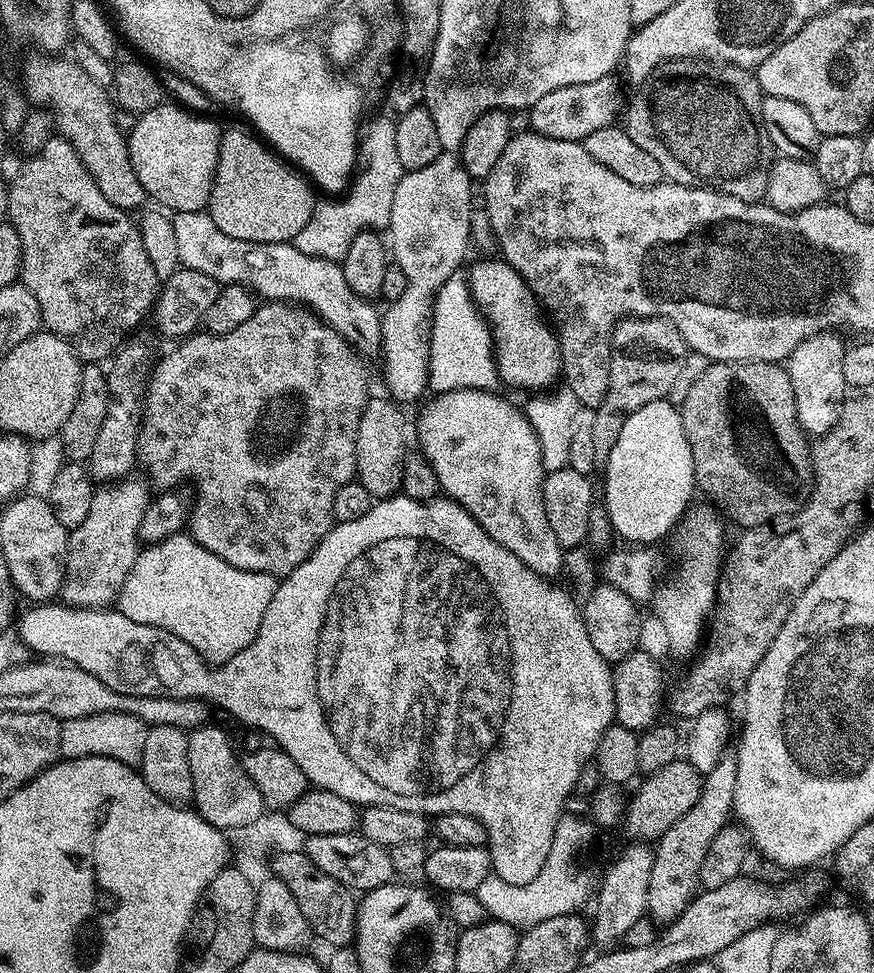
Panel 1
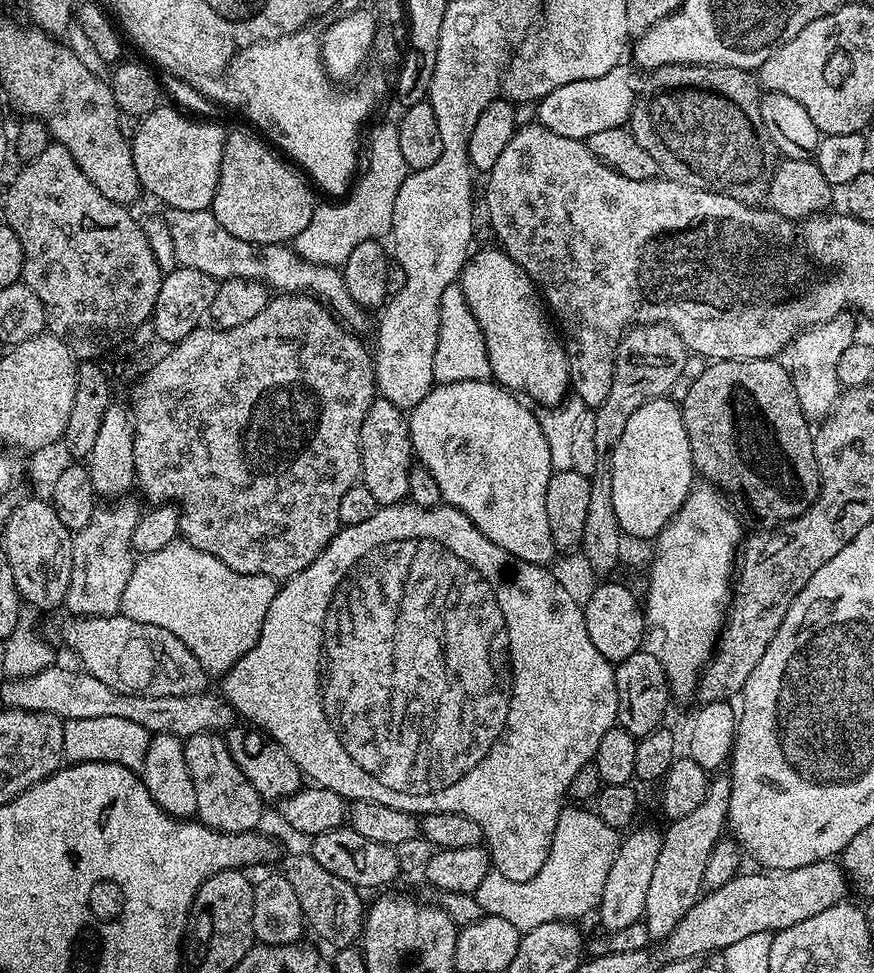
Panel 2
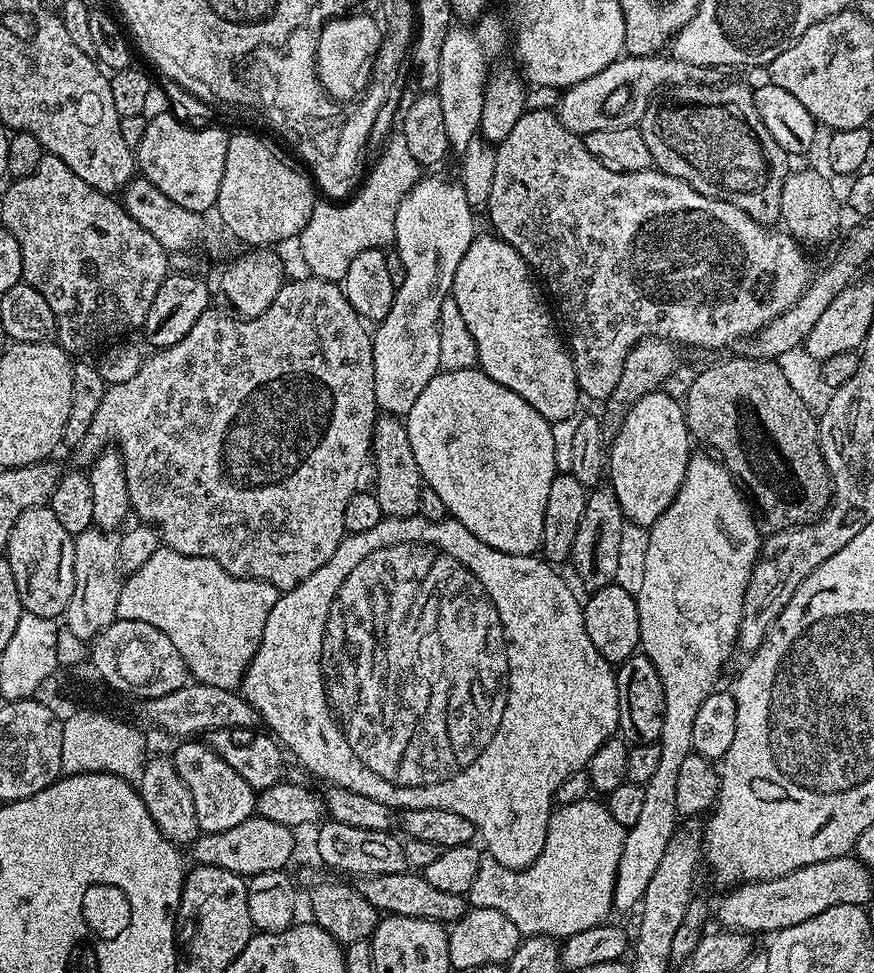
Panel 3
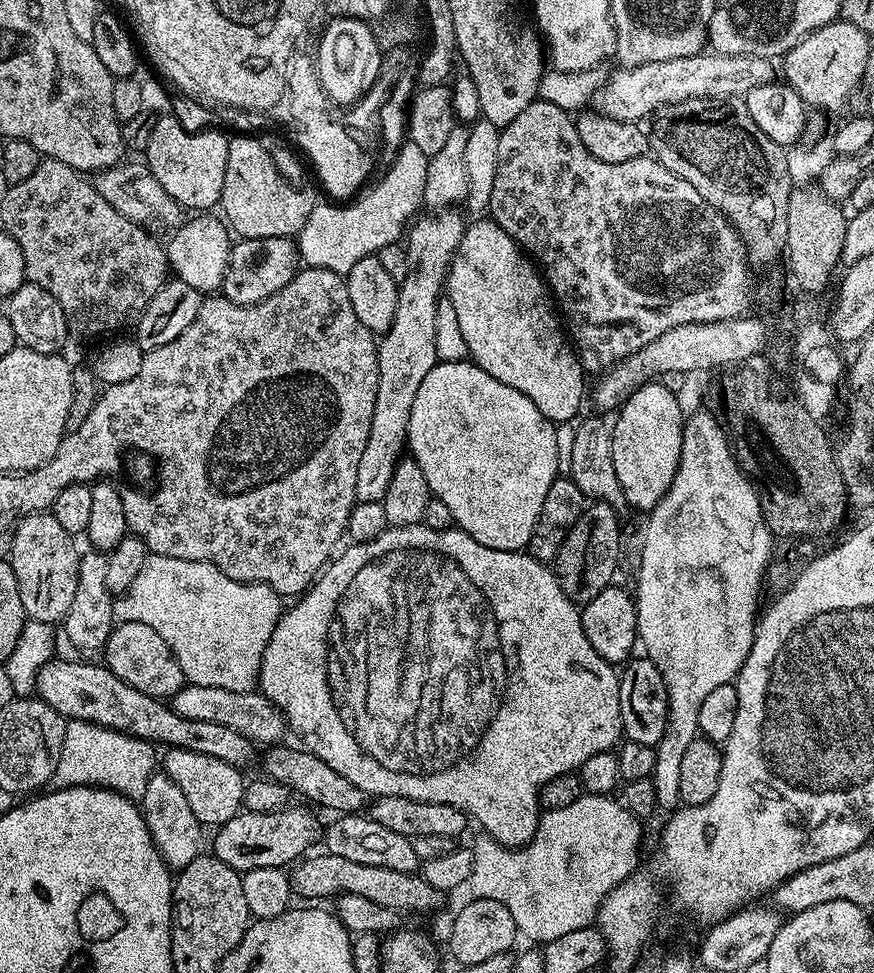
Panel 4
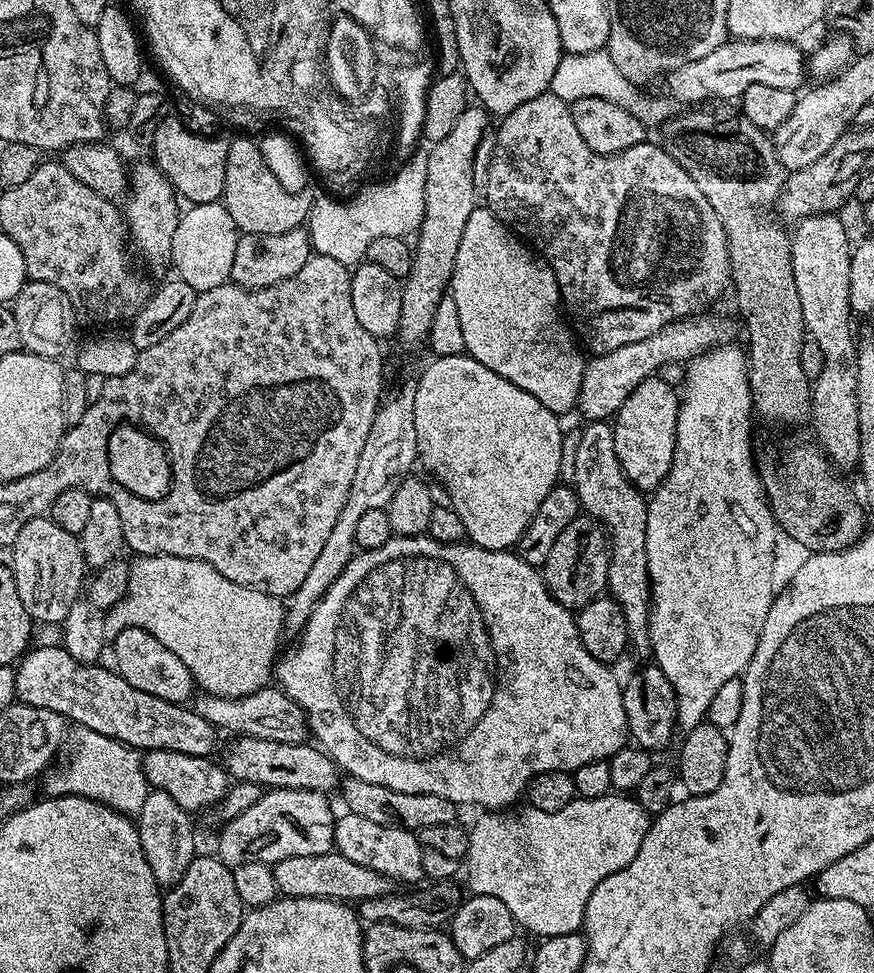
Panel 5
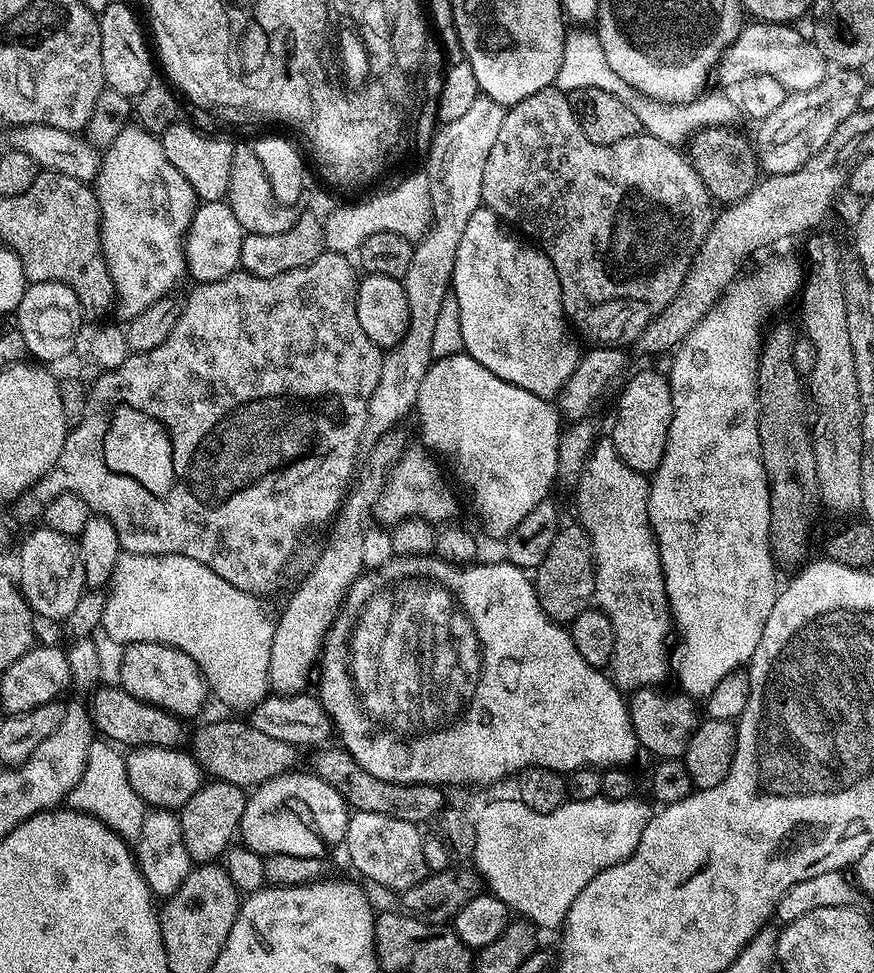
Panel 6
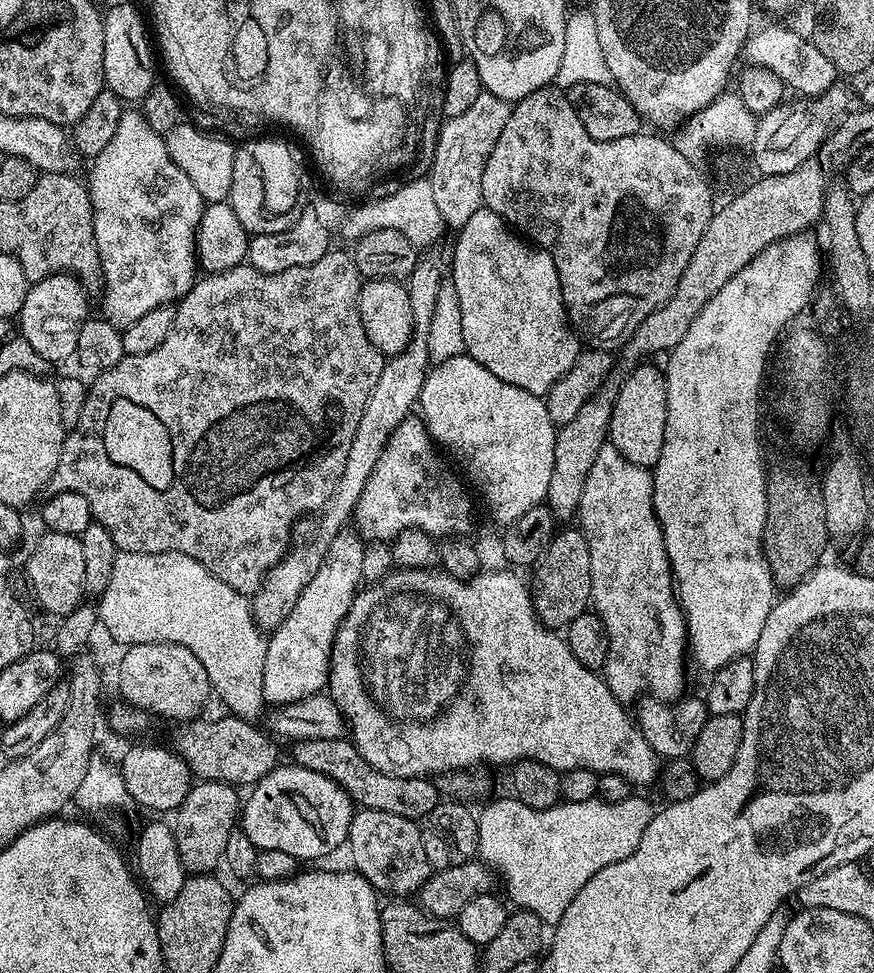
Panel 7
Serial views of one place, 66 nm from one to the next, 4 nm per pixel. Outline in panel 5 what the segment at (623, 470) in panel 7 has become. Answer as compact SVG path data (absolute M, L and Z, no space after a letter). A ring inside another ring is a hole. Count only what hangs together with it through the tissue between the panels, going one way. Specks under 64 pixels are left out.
M594 420L583 425L584 433L578 436L578 454L574 458L574 478L571 487L576 489L576 497L580 499L580 507L588 516L604 526L611 545L609 554L609 572L607 591L613 600L622 606L622 614L626 614L628 639L631 647L649 647L648 642L648 609L652 599L652 587L648 584L648 567L646 566L646 514L648 500L645 493L638 491L626 478L622 466L618 462L618 454L614 454L614 434L612 424L606 420Z

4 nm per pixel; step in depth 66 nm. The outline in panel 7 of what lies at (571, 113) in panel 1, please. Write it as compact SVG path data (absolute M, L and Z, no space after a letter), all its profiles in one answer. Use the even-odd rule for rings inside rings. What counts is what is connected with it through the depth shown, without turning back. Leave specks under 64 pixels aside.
M764 28L753 31L744 44L742 51L743 59L749 65L757 64L766 70L774 70L778 78L794 93L801 97L816 97L837 83L838 73L835 66L814 46L807 35L799 36L796 32L791 32L788 28Z

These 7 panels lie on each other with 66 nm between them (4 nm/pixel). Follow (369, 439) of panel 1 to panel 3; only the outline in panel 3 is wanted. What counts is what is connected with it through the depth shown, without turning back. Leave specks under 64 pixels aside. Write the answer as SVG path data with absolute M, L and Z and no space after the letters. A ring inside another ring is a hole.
M380 414L372 431L371 459L376 460L376 488L374 495L378 506L382 506L385 517L414 516L420 510L420 495L425 488L420 477L418 462L414 458L414 449L410 447L408 425L399 416Z

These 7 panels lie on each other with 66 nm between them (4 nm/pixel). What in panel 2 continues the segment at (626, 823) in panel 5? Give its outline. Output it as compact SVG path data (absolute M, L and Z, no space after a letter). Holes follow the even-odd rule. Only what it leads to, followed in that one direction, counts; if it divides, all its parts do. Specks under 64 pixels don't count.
M584 806L561 807L560 817L554 826L554 838L550 842L550 854L546 854L546 862L542 862L542 870L534 874L526 882L510 882L502 873L490 870L486 878L482 878L482 886L478 886L475 898L481 913L498 918L506 918L510 926L519 928L521 933L529 932L534 926L542 926L542 922L579 921L579 916L587 912L597 911L602 898L602 886L606 886L606 874L610 874L610 866L614 866L614 858L620 849L622 839L617 829L606 826L602 818L598 818L595 810L586 810Z

